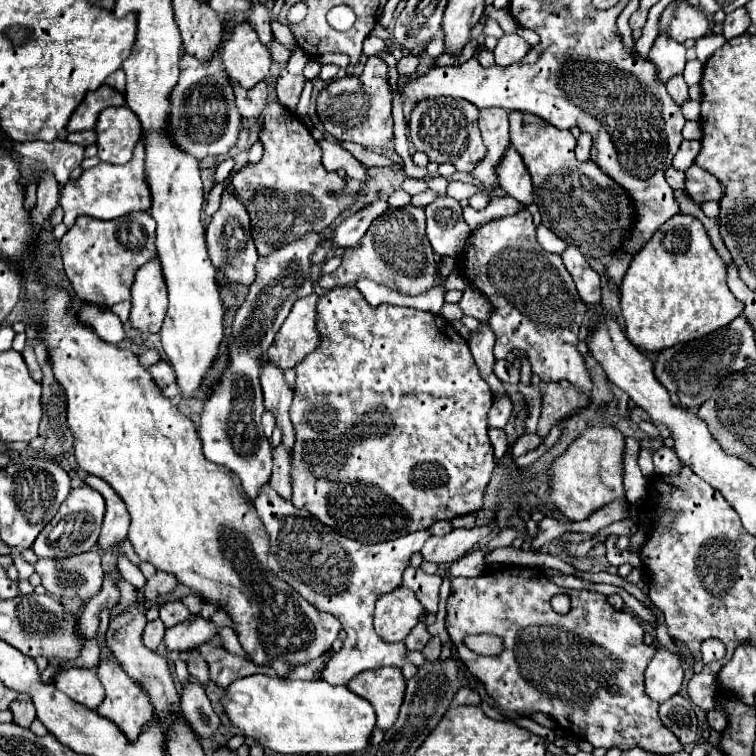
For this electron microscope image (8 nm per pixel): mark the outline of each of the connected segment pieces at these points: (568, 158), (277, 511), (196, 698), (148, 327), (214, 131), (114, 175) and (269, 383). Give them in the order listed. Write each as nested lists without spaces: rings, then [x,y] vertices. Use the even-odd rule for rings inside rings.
[[[509,113],[509,133],[513,149],[523,157],[531,177],[533,195],[541,211],[543,225],[569,245],[577,245],[585,257],[603,259],[619,247],[627,223],[631,223],[631,207],[627,207],[623,189],[611,181],[593,161],[579,163],[575,159],[575,137],[571,131],[555,129],[533,113]]]
[[[267,483],[253,499],[253,505],[271,537],[271,571],[275,571],[289,585],[293,585],[295,591],[319,611],[335,615],[347,633],[343,649],[333,655],[331,663],[327,663],[327,673],[323,673],[323,679],[327,683],[347,685],[349,679],[355,677],[359,671],[385,665],[399,667],[405,679],[415,675],[417,667],[405,661],[405,643],[385,643],[377,637],[373,629],[373,609],[375,601],[381,595],[391,593],[395,587],[401,585],[401,577],[403,571],[409,567],[409,559],[419,553],[431,533],[423,529],[417,533],[403,535],[399,539],[365,545],[335,533],[331,527],[319,523],[311,513],[293,507],[291,501],[279,499],[279,495]]]
[[[193,677],[181,693],[181,711],[185,721],[197,731],[197,737],[211,737],[219,727],[219,717],[213,711],[205,689]]]
[[[159,259],[145,263],[131,287],[129,323],[141,333],[159,333],[167,311],[167,287],[159,271]]]
[[[189,55],[181,57],[181,75],[179,83],[171,95],[171,135],[183,151],[203,159],[205,155],[227,153],[237,143],[241,117],[235,109],[233,89],[227,81],[221,59],[215,55],[211,63],[199,63]]]
[[[143,139],[137,143],[133,157],[125,165],[107,165],[99,163],[83,171],[83,175],[75,181],[65,183],[59,193],[59,205],[63,209],[63,225],[69,229],[77,217],[89,215],[95,219],[117,219],[121,215],[129,215],[135,211],[147,211],[151,203],[151,195],[147,195],[147,187],[143,187]]]
[[[265,363],[263,371],[261,371],[261,387],[263,387],[263,395],[265,395],[265,409],[269,413],[273,413],[277,427],[283,433],[281,443],[287,447],[289,455],[293,455],[295,429],[293,429],[291,419],[289,419],[293,389],[285,383],[283,373],[277,367],[271,367],[271,363]]]

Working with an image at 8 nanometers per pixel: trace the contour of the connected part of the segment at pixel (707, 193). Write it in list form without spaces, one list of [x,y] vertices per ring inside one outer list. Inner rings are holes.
[[[691,165],[685,171],[685,187],[689,197],[695,203],[705,203],[705,201],[719,201],[725,195],[725,185],[705,169]]]

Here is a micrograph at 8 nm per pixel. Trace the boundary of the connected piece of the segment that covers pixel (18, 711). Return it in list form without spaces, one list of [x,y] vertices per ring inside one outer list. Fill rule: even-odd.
[[[19,695],[19,699],[15,699],[9,709],[13,711],[13,723],[21,727],[29,727],[35,721],[35,707],[31,707],[31,701],[27,701],[23,695]]]

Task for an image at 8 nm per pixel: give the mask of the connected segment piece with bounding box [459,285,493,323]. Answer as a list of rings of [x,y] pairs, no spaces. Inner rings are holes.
[[[471,285],[463,291],[463,299],[459,301],[459,307],[463,309],[465,315],[471,315],[483,323],[489,323],[489,317],[493,311],[493,305]]]

